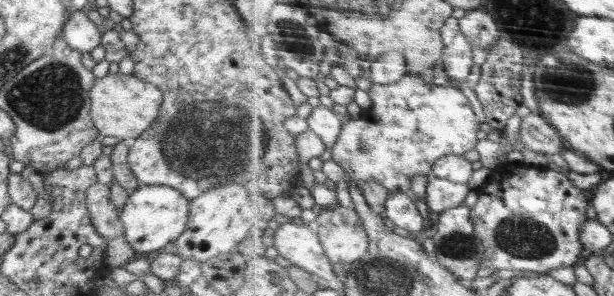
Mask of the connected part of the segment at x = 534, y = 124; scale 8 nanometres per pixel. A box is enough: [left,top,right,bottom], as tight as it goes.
[519,113,570,155]

